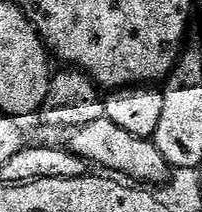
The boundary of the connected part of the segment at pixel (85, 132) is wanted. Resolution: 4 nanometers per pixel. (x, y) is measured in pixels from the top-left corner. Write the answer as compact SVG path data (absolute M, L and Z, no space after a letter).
M102 118L82 127L67 130L65 148L95 166L114 169L130 175L133 182L156 187L165 184L172 172L167 160L149 138L136 137L121 130L116 123Z

